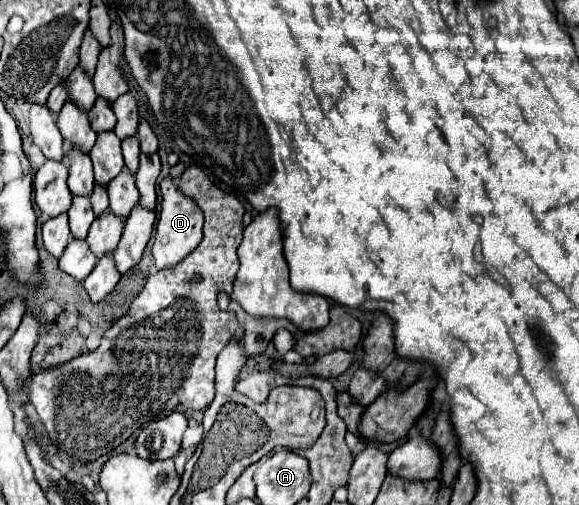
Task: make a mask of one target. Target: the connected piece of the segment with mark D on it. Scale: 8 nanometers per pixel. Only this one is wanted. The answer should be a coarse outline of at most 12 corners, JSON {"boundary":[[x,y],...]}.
{"boundary":[[172,177],[162,179],[156,267],[202,241],[204,215]]}

